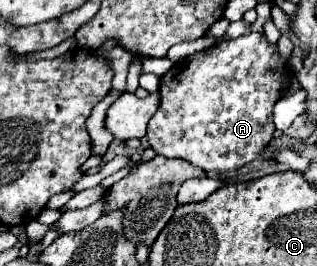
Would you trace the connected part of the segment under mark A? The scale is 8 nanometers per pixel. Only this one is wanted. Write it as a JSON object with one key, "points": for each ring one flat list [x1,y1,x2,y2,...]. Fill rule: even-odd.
{"points":[[257,32,245,34,237,40,217,42,207,50,195,52,175,62,173,68,161,76,161,104,147,124,147,140,157,154,169,158,187,158,207,172,227,174,239,170,248,162,257,160,273,138,273,104,281,98,287,74,293,72,277,54,277,46,269,46,267,38]]}

